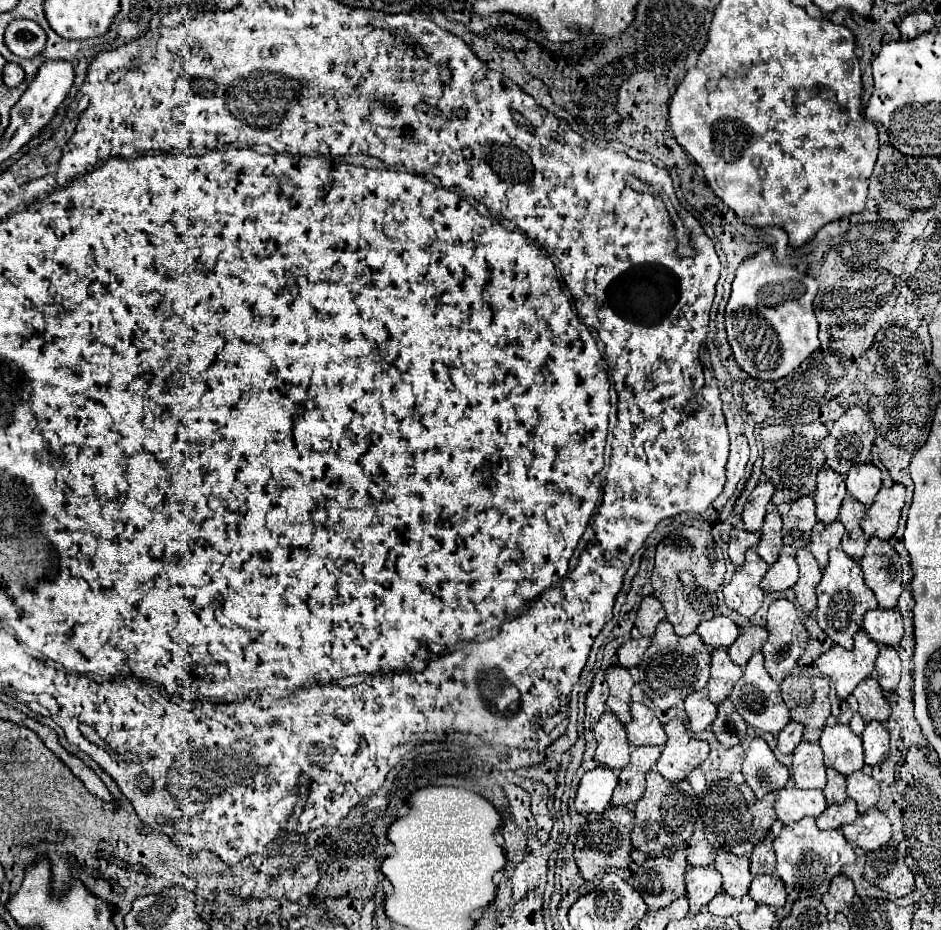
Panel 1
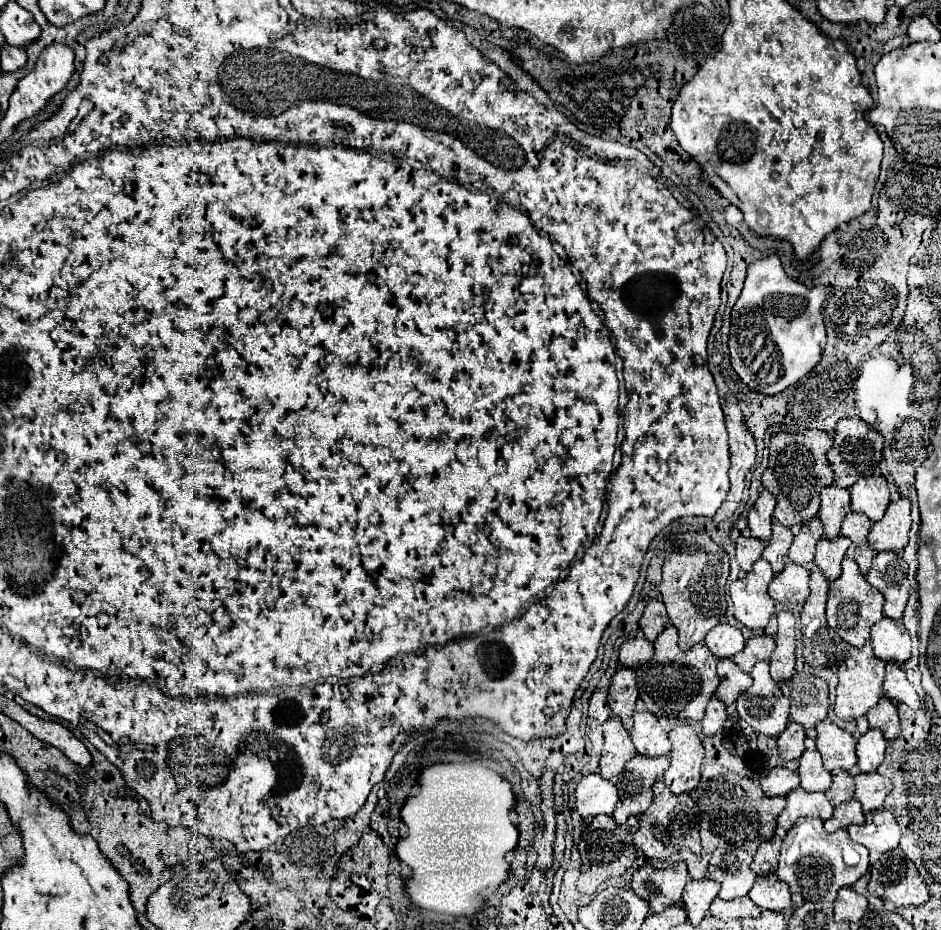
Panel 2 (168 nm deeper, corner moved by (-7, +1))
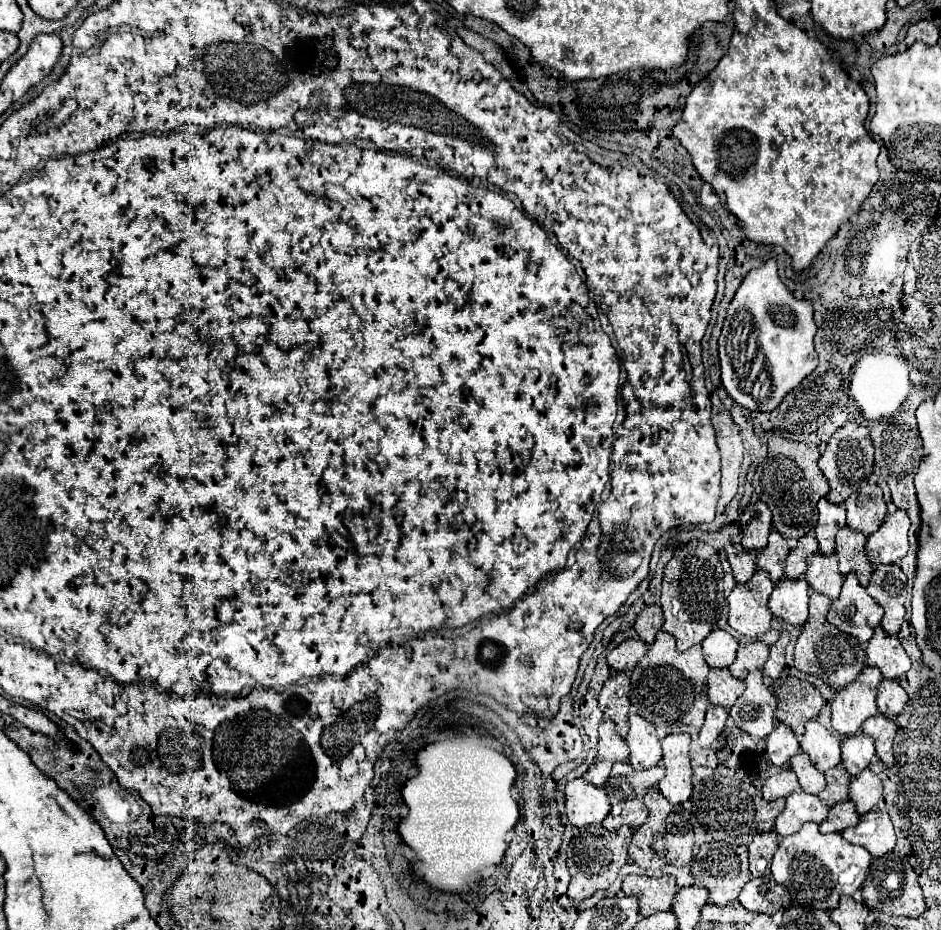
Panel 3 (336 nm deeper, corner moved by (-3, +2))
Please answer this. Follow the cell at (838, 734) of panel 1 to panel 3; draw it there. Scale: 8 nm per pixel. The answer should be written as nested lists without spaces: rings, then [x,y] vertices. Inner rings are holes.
[[[815,719],[807,723],[799,743],[819,771],[827,771],[841,763],[841,739]]]

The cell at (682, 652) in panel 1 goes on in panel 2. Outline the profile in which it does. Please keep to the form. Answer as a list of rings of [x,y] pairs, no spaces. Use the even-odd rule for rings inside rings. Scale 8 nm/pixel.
[[[667,626],[655,640],[655,656],[649,664],[637,670],[637,688],[639,698],[645,702],[645,708],[657,718],[691,718],[701,722],[705,706],[713,696],[719,676],[715,672],[717,658],[711,656],[711,650],[699,642],[689,652],[683,652],[677,646],[677,630]]]

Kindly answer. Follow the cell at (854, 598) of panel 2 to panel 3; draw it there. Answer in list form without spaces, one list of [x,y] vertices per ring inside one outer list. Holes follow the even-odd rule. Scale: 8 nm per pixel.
[[[847,575],[841,597],[833,601],[827,619],[839,631],[857,637],[859,643],[867,643],[875,627],[881,625],[883,609],[859,585],[857,575]]]

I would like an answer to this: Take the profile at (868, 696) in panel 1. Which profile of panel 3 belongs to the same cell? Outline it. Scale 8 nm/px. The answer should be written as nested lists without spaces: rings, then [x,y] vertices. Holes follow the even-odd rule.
[[[879,713],[877,717],[867,719],[861,729],[865,735],[875,739],[875,751],[877,751],[879,761],[885,767],[891,767],[893,765],[893,739],[897,733],[897,725]]]

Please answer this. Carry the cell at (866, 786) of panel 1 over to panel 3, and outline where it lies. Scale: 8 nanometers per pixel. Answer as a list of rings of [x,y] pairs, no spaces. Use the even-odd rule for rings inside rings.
[[[869,769],[855,775],[851,779],[849,789],[851,789],[849,799],[855,801],[859,815],[865,815],[867,811],[871,811],[877,805],[877,801],[881,799],[881,793],[883,793],[883,785],[881,785],[879,777],[875,773],[871,773]]]

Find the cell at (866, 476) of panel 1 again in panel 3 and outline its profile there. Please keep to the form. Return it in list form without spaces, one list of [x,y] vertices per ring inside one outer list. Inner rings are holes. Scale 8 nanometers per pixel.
[[[873,487],[871,493],[867,493],[867,495],[853,493],[843,503],[843,507],[847,511],[847,525],[853,531],[859,531],[867,537],[881,527],[885,511],[887,511],[885,501],[883,501],[883,493],[879,487]]]

